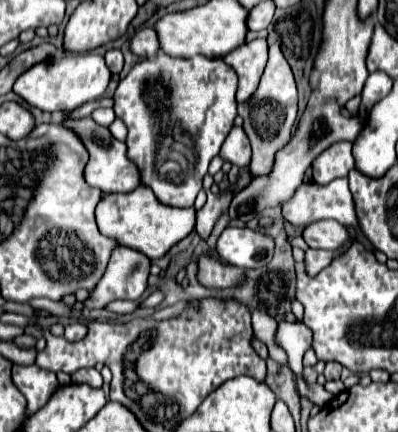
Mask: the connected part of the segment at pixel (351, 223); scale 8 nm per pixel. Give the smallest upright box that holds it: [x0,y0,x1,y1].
[283,179,375,252]

